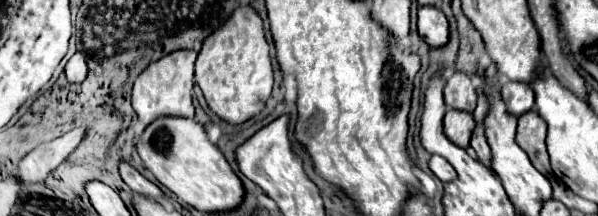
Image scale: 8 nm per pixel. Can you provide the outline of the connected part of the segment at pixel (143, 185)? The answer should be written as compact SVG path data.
M120 162L120 166L118 166L118 170L120 170L120 176L122 176L122 180L130 186L130 190L132 192L136 192L136 194L144 194L144 196L150 196L150 198L154 198L154 200L162 200L162 190L154 184L154 182L150 182L148 178L144 178L132 164L128 164L128 162Z

